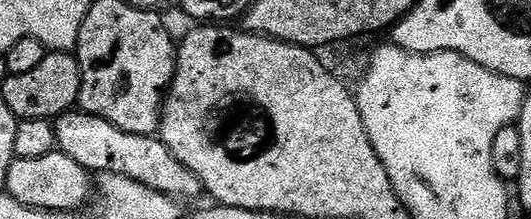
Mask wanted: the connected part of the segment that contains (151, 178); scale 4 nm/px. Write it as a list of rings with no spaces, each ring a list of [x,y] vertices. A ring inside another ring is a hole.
[[[83,111],[63,113],[61,117],[55,118],[54,124],[57,150],[70,155],[70,159],[88,170],[89,174],[126,175],[126,179],[134,179],[134,183],[142,183],[150,187],[150,191],[162,191],[162,195],[181,203],[205,196],[198,175],[194,175],[190,167],[178,163],[170,147],[166,147],[159,136],[130,135],[114,127],[114,123]]]

